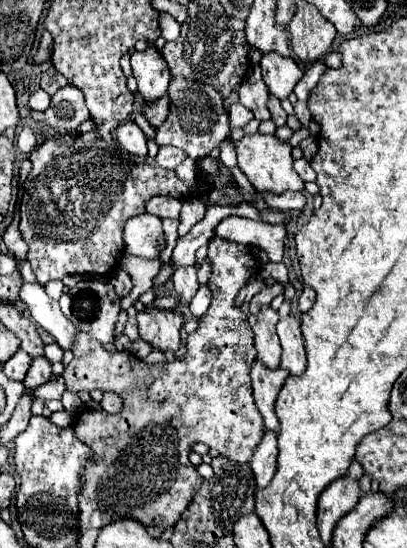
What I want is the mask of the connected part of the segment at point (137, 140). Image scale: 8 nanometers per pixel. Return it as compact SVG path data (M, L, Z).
M131 120L123 122L117 128L117 140L127 152L131 152L131 154L135 154L139 158L147 156L147 138L145 138L143 130L135 122L131 122Z

